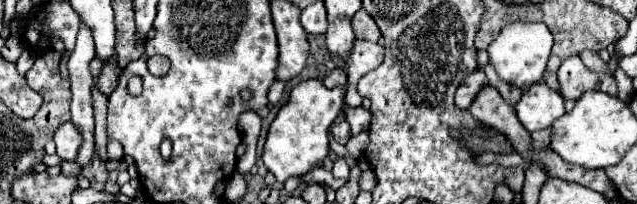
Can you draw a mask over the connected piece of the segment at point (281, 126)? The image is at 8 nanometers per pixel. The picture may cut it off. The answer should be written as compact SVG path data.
M307 80L291 90L287 104L277 112L267 142L263 148L263 164L275 174L277 180L303 176L311 172L329 154L329 126L339 116L343 106L343 90L323 88L321 80Z

